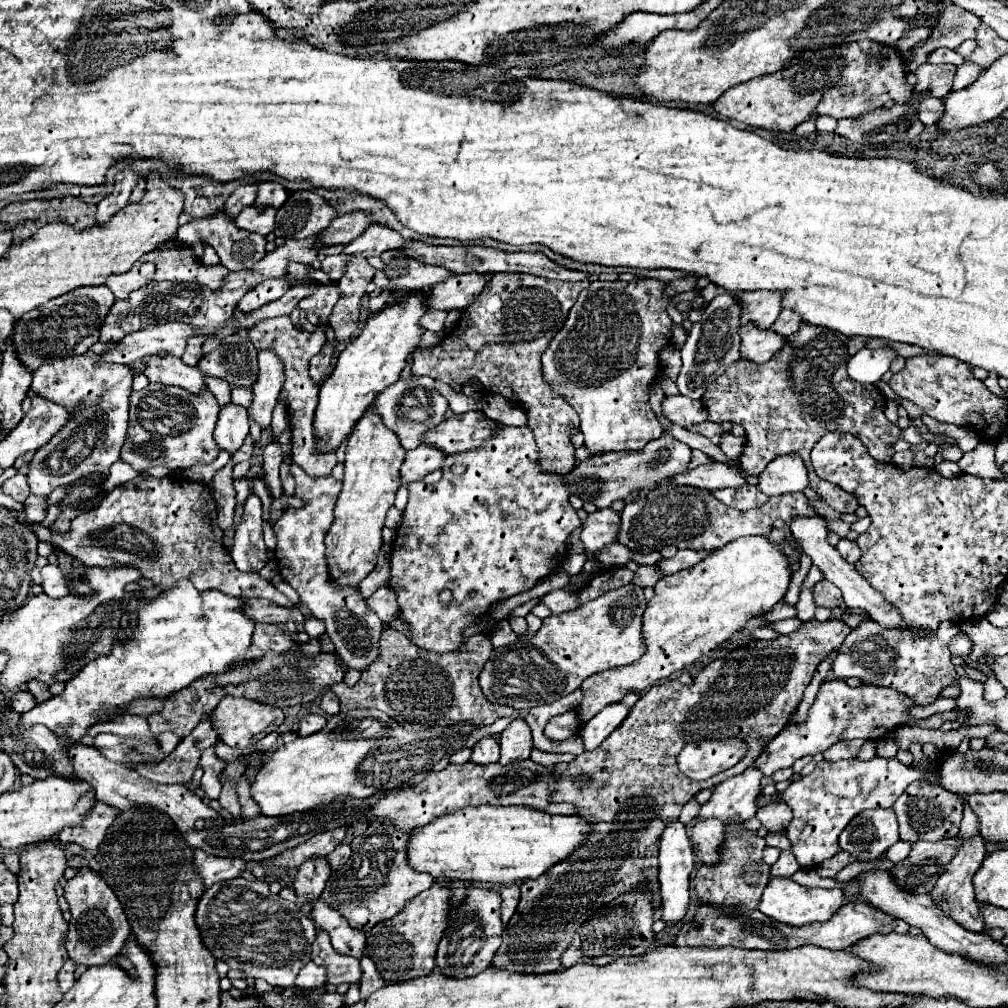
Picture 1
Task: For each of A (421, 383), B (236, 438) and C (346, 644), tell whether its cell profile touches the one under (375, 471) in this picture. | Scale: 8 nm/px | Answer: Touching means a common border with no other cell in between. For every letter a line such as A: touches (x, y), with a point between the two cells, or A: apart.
A: touches (389, 428)
B: apart
C: touches (324, 544)

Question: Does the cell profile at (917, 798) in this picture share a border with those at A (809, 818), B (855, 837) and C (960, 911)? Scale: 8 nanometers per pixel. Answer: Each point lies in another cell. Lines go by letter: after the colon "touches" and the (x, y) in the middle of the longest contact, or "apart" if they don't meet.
A: touches (908, 785)
B: touches (897, 822)
C: touches (961, 820)

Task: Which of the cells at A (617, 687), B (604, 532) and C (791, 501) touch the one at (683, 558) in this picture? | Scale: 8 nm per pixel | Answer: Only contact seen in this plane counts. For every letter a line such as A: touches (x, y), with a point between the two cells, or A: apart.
A: touches (688, 567)
B: apart
C: touches (694, 549)

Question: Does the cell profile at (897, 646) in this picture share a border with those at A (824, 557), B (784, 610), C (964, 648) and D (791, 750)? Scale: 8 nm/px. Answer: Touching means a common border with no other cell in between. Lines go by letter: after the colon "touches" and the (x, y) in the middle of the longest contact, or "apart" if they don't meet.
A: touches (885, 625)
B: apart
C: touches (948, 645)
D: touches (892, 687)

